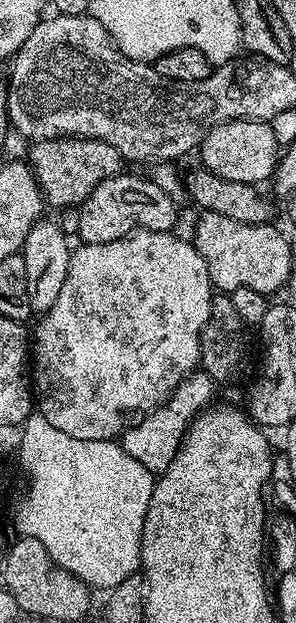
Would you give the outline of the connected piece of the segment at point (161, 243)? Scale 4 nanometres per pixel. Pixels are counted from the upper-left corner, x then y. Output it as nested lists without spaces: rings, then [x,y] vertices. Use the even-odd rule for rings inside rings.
[[[131,231],[118,241],[86,243],[77,246],[70,257],[70,269],[66,269],[66,282],[45,315],[39,316],[36,335],[31,336],[30,351],[34,356],[34,403],[38,414],[46,417],[54,429],[62,429],[78,441],[119,440],[127,427],[133,427],[144,416],[166,402],[174,389],[187,376],[200,367],[200,335],[210,321],[214,288],[206,261],[198,253],[195,242],[179,239],[172,231]]]

